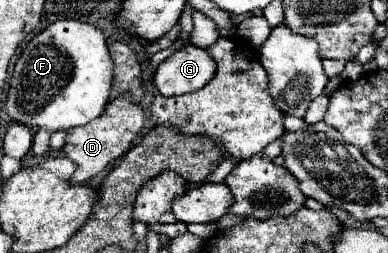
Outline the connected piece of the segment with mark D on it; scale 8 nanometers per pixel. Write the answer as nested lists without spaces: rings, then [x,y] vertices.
[[[123,94],[123,96],[117,96],[115,100],[111,100],[105,106],[105,112],[97,120],[85,124],[81,128],[69,130],[65,146],[61,148],[63,154],[77,164],[77,170],[73,172],[69,182],[71,184],[87,182],[93,176],[97,176],[101,170],[111,166],[113,160],[123,158],[127,154],[127,150],[133,146],[131,142],[135,140],[135,136],[139,134],[143,124],[145,124],[145,112],[129,100],[129,94]]]

